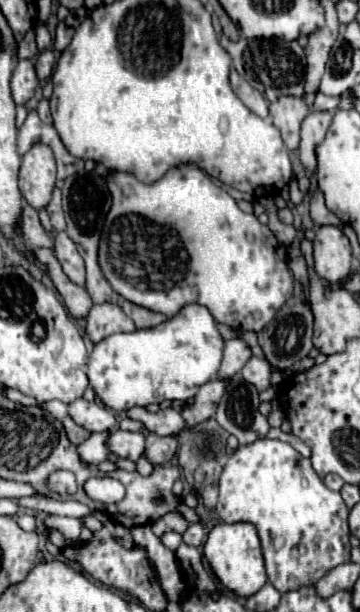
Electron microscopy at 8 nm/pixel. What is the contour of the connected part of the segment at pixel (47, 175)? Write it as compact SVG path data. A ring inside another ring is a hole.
M34 144L22 156L20 166L18 188L24 200L36 210L46 208L54 190L54 182L56 182L56 162L52 150L46 144Z

